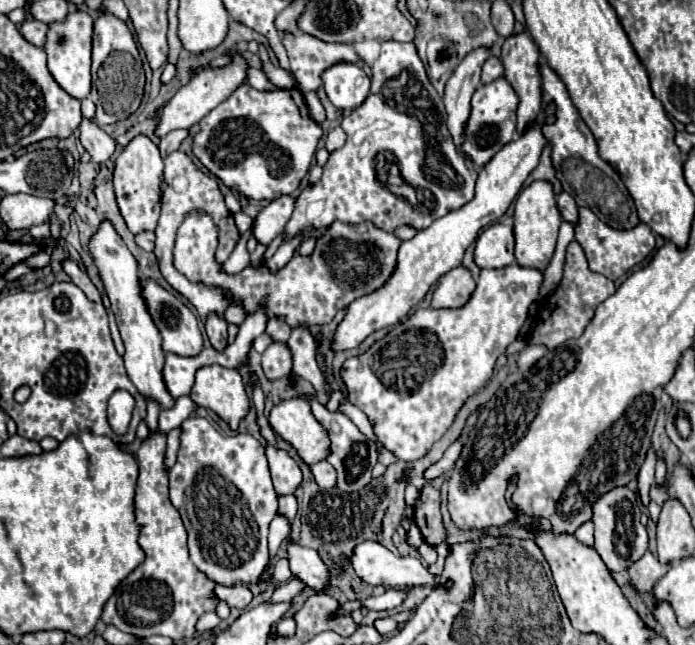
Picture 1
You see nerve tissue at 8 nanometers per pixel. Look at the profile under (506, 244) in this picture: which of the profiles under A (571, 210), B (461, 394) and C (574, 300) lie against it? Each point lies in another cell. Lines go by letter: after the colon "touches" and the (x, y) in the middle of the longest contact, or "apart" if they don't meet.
A: apart
B: touches (498, 267)
C: apart

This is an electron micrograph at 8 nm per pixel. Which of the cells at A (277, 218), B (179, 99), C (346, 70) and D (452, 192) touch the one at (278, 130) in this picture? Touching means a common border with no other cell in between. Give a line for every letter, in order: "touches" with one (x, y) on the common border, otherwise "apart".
A: touches (283, 195)
B: touches (221, 101)
C: apart
D: touches (300, 188)

